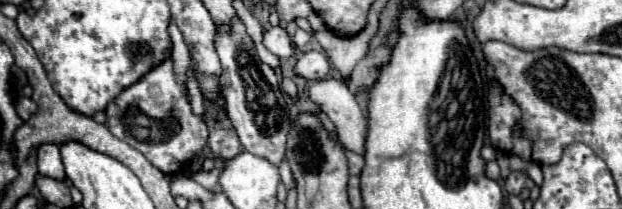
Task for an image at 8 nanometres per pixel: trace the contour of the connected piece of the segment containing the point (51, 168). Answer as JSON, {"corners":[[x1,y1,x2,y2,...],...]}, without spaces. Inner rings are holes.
{"corners":[[47,144,47,146,39,148,37,164,39,164,39,174,41,176,55,178,55,180,65,180,61,154,59,154,59,148,55,144]]}

